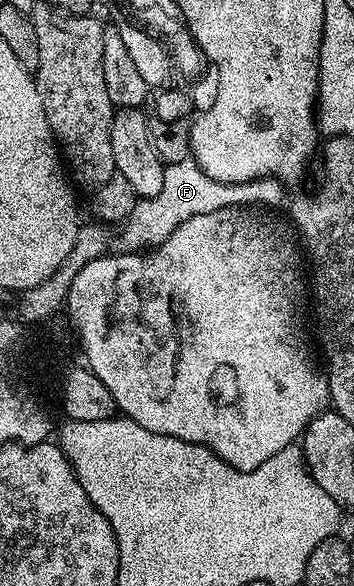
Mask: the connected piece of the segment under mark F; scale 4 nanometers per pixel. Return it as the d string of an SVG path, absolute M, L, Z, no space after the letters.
M193 158L178 161L177 164L164 167L164 183L157 196L140 198L133 212L124 222L119 234L116 249L120 253L140 253L142 250L159 246L185 220L193 216L219 211L229 206L260 206L275 208L283 200L284 183L278 178L258 178L255 181L219 182L209 177Z

